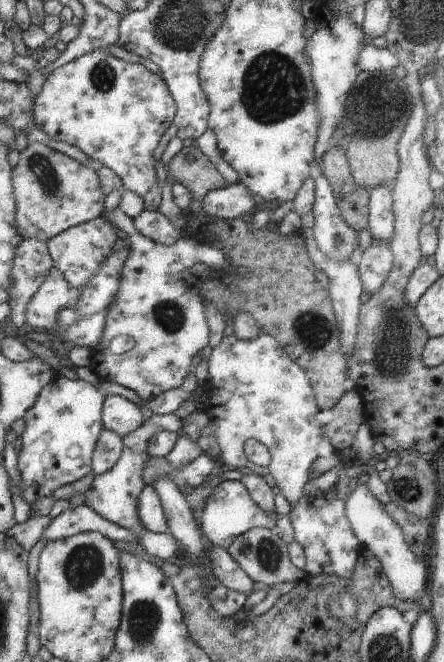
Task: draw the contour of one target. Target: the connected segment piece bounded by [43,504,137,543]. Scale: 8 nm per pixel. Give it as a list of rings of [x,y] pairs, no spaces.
[[[86,504],[74,509],[68,508],[55,519],[52,519],[52,522],[46,527],[43,537],[49,543],[88,531],[98,531],[111,541],[137,542],[135,532],[128,531],[96,514],[96,511]]]

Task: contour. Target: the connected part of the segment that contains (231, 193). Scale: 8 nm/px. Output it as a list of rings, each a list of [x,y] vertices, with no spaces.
[[[242,182],[225,189],[213,190],[203,198],[202,208],[215,219],[232,220],[243,214],[253,216],[259,210],[253,194]]]

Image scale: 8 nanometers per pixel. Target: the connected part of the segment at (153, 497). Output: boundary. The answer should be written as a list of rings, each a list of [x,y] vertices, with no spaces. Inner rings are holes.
[[[147,484],[137,500],[137,513],[140,522],[153,533],[168,533],[168,523],[163,511],[160,496],[155,488]]]

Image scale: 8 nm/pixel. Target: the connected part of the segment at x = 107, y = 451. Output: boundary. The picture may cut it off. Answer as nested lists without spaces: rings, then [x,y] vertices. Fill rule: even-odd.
[[[104,428],[96,442],[91,460],[91,471],[95,478],[113,468],[120,458],[122,447],[122,438]]]

